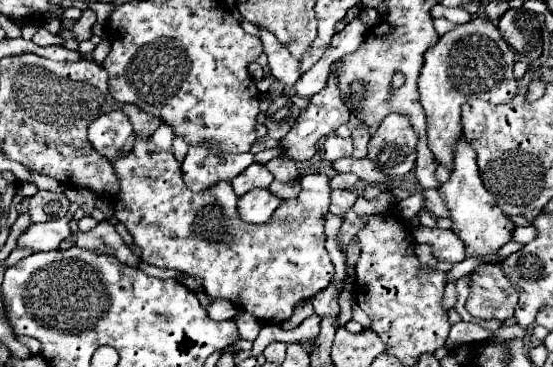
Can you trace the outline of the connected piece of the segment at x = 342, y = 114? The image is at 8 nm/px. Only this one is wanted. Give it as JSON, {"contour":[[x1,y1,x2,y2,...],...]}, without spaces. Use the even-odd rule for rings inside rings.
{"contour":[[331,73,329,75,329,83,327,87,317,93,315,97,311,97,309,107,297,117,295,125,291,127,291,131,279,139,279,147,281,147,281,155,279,157,289,157,289,159,299,159,299,161,307,161,317,153,317,141,321,137,327,137,331,133,335,133,335,129,343,123,349,123,349,109,345,107,345,103,339,97,339,89,337,89,337,75]]}

